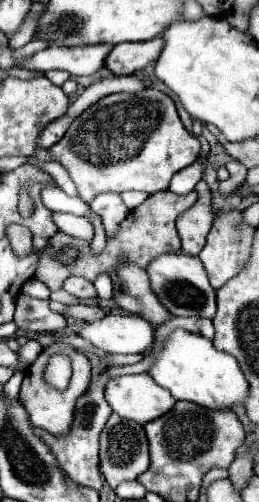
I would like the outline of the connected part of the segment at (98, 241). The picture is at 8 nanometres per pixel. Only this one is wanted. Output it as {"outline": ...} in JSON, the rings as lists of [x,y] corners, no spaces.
{"outline":[[[91,209],[87,212],[85,217],[93,223],[95,229],[94,237],[91,241],[92,252],[94,254],[100,254],[106,246],[107,240],[101,217],[96,213],[93,213]]]}

